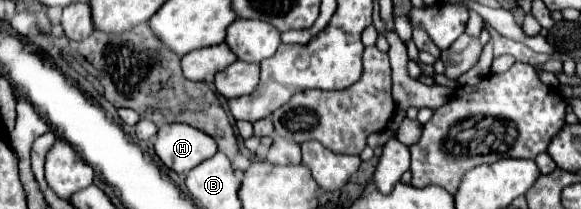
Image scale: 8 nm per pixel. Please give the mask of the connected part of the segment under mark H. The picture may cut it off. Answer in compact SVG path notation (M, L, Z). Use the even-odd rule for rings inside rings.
M172 123L158 129L154 151L168 169L186 173L202 161L210 159L216 153L216 143L210 135L190 125Z

